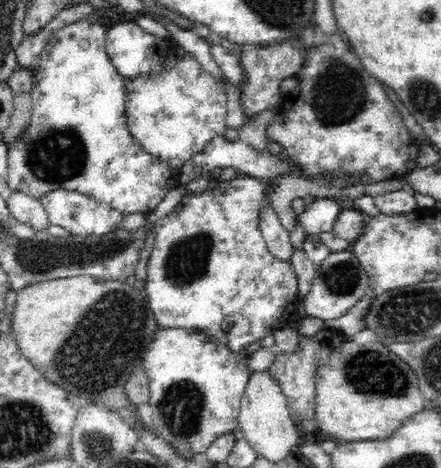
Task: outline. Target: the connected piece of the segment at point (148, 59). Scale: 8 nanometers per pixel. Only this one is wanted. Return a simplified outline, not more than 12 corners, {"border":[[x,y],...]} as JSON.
{"border":[[132,20],[108,28],[105,49],[129,79],[160,68],[161,38]]}

